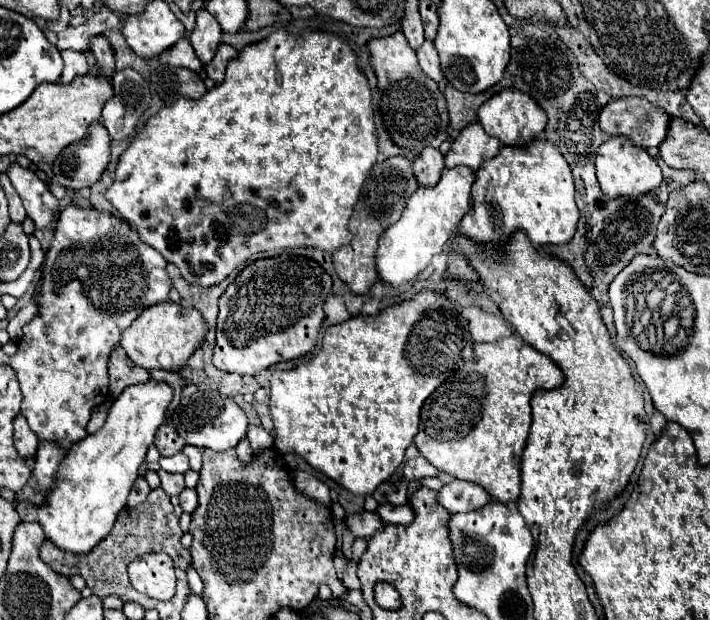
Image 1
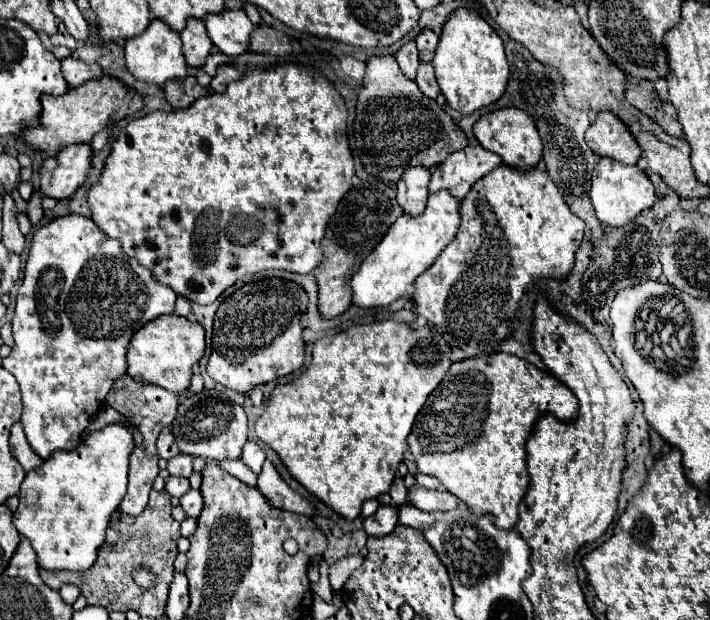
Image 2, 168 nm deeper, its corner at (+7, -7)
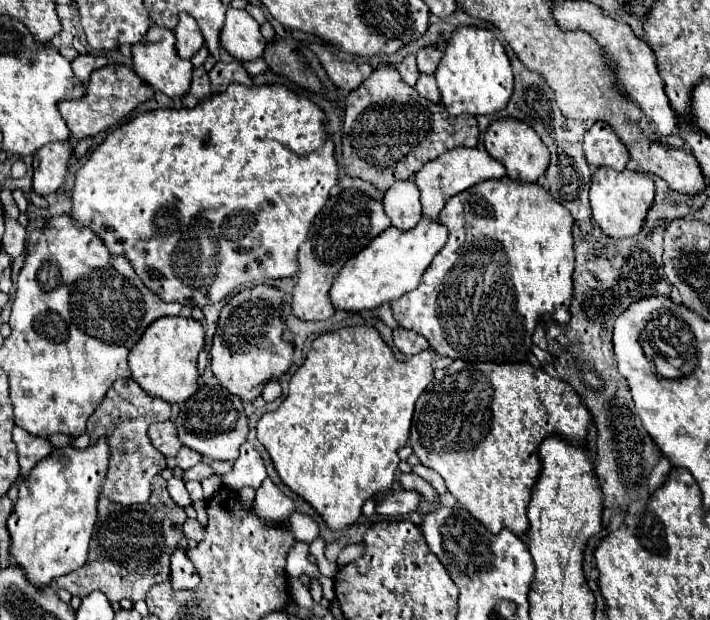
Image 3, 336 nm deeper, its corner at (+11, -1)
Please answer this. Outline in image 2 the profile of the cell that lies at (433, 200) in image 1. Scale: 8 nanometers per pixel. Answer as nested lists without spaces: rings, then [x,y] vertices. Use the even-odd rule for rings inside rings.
[[[438,191],[428,197],[426,211],[420,217],[400,215],[396,223],[388,229],[378,247],[364,259],[360,269],[352,275],[352,305],[372,309],[386,307],[392,301],[408,295],[414,287],[418,275],[422,275],[442,249],[452,241],[460,225],[460,201],[448,191]]]

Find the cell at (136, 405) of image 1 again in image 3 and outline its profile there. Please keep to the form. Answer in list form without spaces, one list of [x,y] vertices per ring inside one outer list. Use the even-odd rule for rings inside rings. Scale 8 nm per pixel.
[[[100,437],[98,441],[94,441],[84,449],[76,449],[76,447],[54,449],[26,477],[18,479],[18,501],[14,505],[12,515],[8,517],[8,531],[12,537],[10,555],[14,563],[24,567],[26,577],[34,585],[38,587],[48,585],[54,577],[72,573],[86,563],[90,551],[90,539],[98,519],[96,503],[100,499],[100,491],[102,491],[102,483],[106,481],[108,467],[110,467],[108,439]]]

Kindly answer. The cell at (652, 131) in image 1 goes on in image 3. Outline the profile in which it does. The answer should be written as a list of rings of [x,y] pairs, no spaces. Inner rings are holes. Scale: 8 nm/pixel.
[[[596,121],[584,135],[584,155],[588,163],[606,165],[616,171],[626,169],[630,161],[630,153],[620,137],[608,129],[608,123]]]

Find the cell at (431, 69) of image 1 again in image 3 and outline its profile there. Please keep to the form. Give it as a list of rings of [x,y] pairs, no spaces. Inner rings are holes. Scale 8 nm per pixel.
[[[420,73],[420,77],[418,77],[418,81],[416,81],[416,91],[422,95],[422,97],[426,97],[426,99],[430,99],[430,101],[440,101],[440,93],[438,93],[438,85],[436,85],[436,79],[434,79],[434,75],[426,75],[426,73]]]

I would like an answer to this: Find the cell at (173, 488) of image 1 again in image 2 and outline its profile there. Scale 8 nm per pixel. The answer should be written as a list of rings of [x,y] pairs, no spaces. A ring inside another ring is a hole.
[[[168,477],[166,479],[166,491],[172,497],[182,497],[190,489],[190,481],[186,477]]]

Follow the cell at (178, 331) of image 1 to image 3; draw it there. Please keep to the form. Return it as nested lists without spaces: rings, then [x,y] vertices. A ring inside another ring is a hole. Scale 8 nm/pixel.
[[[180,315],[160,317],[144,331],[140,341],[132,347],[132,353],[128,357],[132,379],[150,395],[158,395],[168,403],[182,403],[198,389],[196,359],[202,347],[204,347],[204,327],[200,325],[200,321]]]

